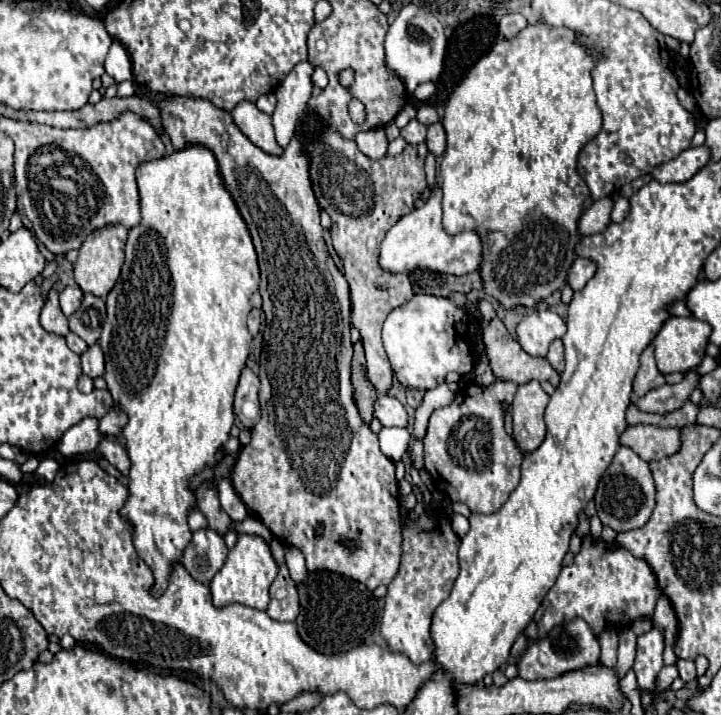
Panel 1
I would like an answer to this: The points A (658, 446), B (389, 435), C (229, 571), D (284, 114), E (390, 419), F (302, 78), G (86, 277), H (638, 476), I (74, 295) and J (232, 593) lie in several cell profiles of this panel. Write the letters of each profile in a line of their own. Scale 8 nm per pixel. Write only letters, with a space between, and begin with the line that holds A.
A
B
C J
D F
E
G
H
I

